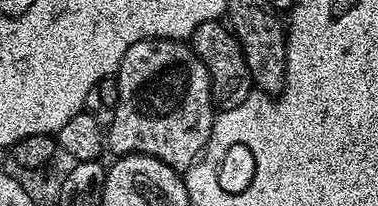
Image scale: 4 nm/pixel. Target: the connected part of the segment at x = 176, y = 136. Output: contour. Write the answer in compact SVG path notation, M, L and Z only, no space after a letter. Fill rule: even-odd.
M145 39L136 41L120 61L116 72L118 104L114 107L114 120L105 132L104 139L115 156L147 155L164 161L182 173L198 162L212 133L216 108L210 96L210 74L196 57L189 42L177 39Z

